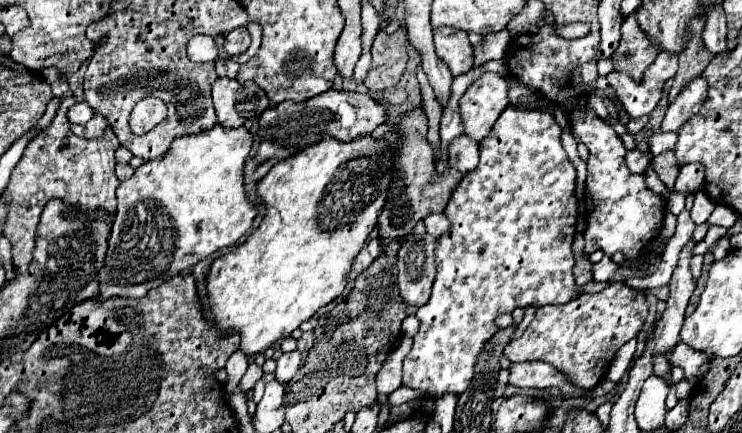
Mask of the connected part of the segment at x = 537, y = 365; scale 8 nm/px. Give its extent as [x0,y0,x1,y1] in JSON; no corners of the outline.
[509,362,581,394]

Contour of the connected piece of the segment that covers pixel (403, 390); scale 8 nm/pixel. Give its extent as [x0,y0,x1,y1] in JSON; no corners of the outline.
[389,386,429,406]

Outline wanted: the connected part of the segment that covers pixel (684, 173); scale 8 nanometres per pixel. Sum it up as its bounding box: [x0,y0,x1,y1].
[675,164,705,192]

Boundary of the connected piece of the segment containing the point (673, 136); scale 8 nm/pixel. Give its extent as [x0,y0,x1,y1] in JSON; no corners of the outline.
[649,132,677,154]

